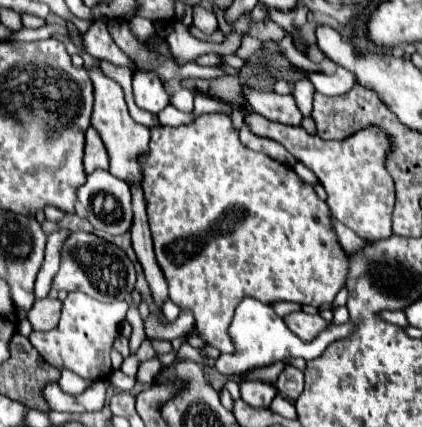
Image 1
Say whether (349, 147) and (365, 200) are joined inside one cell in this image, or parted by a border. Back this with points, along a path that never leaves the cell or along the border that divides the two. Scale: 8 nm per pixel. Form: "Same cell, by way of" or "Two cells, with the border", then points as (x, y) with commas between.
Same cell, by way of (352, 179)

